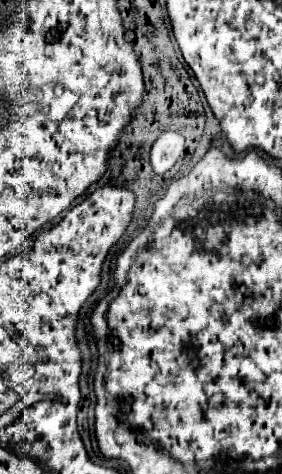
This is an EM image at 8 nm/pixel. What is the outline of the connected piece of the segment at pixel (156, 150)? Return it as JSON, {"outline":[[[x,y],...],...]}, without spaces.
{"outline":[[[164,132],[156,138],[150,150],[150,162],[154,172],[168,172],[184,154],[184,136],[178,132]]]}

